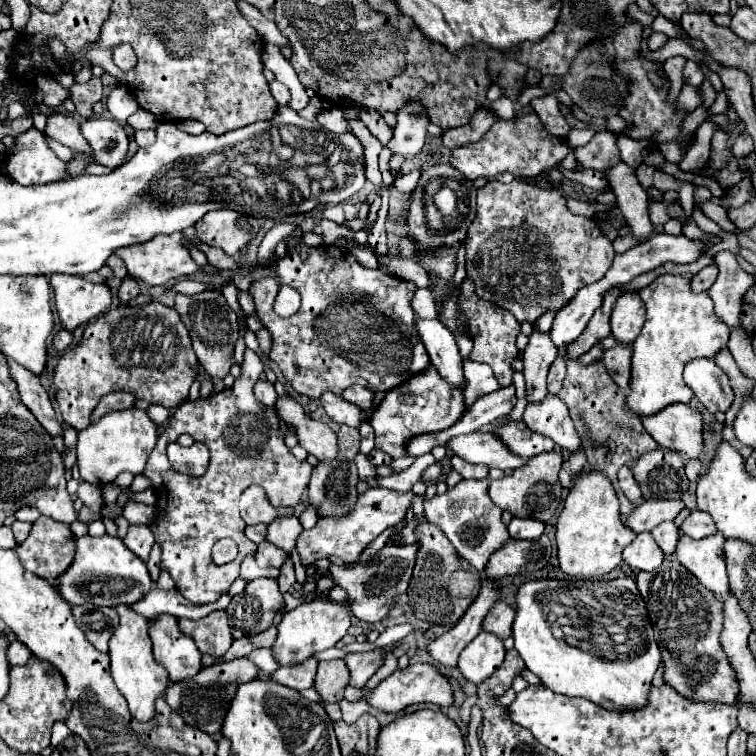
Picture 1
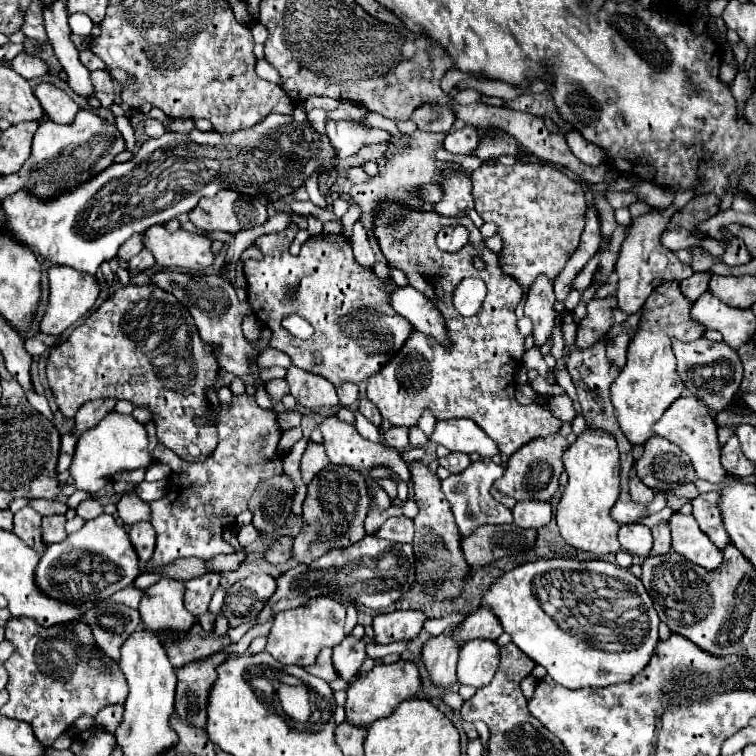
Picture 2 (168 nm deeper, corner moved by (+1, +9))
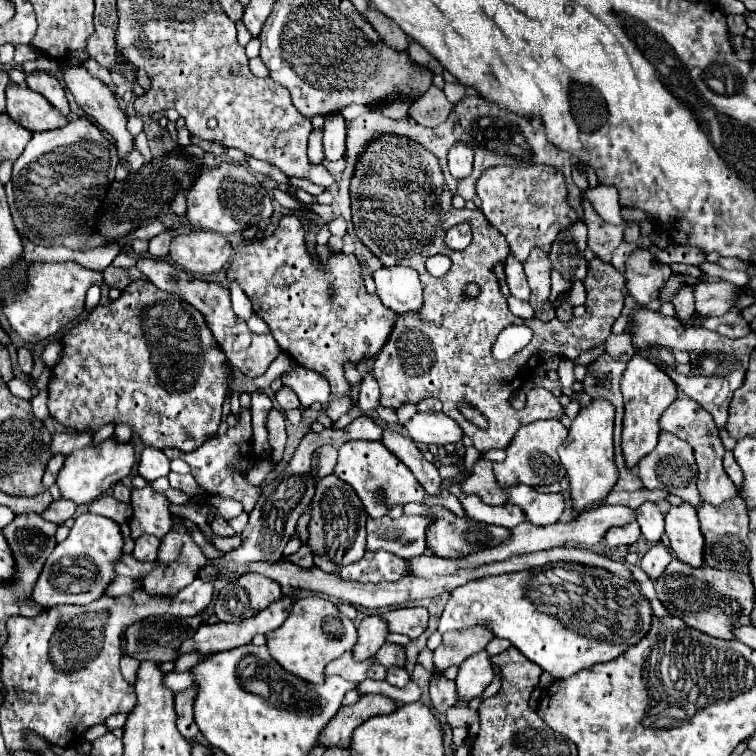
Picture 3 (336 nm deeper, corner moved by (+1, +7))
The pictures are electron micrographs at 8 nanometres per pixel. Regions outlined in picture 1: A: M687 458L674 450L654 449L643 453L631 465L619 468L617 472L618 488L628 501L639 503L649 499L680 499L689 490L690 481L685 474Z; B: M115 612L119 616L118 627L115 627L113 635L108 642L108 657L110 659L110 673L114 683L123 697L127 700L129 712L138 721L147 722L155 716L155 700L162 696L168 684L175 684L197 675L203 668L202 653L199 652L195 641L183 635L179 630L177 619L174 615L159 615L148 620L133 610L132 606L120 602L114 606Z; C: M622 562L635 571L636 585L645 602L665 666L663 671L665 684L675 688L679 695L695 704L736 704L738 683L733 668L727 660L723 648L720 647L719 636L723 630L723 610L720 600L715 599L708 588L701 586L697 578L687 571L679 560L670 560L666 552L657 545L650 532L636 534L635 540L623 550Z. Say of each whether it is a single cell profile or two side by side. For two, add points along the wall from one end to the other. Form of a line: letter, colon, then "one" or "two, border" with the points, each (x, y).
A: two, border (630, 465), (629, 468), (632, 477), (638, 485), (641, 499)
B: two, border (151, 620), (149, 622), (148, 635), (151, 641), (152, 656), (166, 671), (170, 683)
C: two, border (668, 558), (654, 570), (638, 571), (635, 573)

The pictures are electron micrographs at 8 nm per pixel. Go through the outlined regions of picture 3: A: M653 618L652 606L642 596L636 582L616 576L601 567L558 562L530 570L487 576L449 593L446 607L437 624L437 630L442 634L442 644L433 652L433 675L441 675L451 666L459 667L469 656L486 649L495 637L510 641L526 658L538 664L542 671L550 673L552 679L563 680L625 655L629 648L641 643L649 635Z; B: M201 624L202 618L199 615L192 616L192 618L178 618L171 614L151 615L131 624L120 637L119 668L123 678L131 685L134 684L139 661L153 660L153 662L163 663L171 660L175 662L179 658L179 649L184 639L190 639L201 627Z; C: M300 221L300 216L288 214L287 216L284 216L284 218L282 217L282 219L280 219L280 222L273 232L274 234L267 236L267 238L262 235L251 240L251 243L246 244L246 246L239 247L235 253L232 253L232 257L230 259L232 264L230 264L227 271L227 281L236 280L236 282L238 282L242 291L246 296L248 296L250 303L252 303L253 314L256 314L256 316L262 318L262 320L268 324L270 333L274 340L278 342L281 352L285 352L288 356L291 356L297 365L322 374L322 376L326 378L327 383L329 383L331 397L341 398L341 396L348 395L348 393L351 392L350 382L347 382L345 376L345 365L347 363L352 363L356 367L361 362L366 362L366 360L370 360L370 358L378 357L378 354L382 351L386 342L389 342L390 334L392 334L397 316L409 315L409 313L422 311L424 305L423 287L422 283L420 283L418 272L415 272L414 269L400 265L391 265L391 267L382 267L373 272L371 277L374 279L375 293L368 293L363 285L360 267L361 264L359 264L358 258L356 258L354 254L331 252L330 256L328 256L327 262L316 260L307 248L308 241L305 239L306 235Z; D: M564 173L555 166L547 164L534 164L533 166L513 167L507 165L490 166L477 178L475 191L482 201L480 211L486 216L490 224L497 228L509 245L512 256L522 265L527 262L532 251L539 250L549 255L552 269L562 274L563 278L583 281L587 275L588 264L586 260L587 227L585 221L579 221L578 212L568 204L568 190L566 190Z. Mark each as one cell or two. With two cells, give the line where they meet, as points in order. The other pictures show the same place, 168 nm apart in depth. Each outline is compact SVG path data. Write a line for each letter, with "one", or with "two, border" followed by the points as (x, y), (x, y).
A: two, border (442, 634), (445, 631), (481, 624), (486, 625), (491, 630), (493, 636)
B: two, border (124, 632), (125, 651), (138, 661)
C: two, border (375, 293), (387, 307), (399, 314)
D: two, border (579, 221), (564, 229), (551, 242), (549, 255)

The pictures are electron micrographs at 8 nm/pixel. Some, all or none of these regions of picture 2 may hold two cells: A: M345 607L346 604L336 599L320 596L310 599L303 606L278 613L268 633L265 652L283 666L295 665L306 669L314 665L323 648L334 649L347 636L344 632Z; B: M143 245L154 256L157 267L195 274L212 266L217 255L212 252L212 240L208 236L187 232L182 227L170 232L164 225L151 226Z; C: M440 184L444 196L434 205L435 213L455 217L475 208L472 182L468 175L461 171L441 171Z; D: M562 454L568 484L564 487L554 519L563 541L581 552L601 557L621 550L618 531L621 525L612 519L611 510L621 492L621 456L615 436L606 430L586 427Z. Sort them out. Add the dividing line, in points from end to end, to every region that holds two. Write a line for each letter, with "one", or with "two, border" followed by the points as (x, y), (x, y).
A: one
B: one
C: one
D: one

